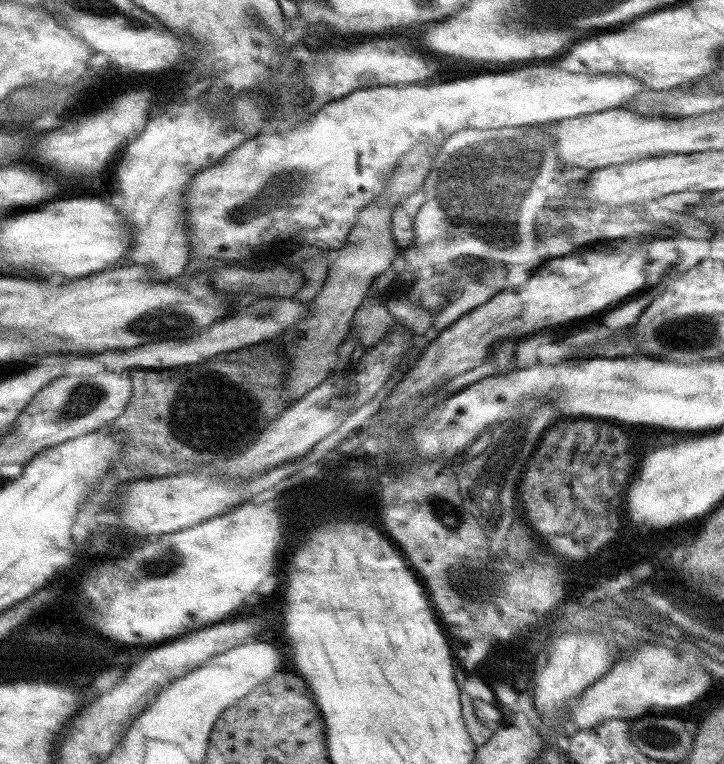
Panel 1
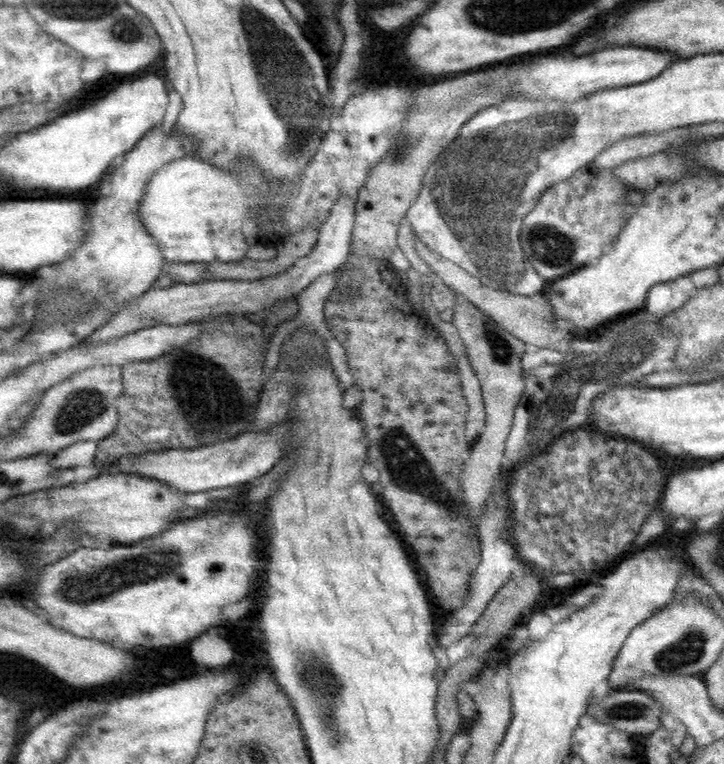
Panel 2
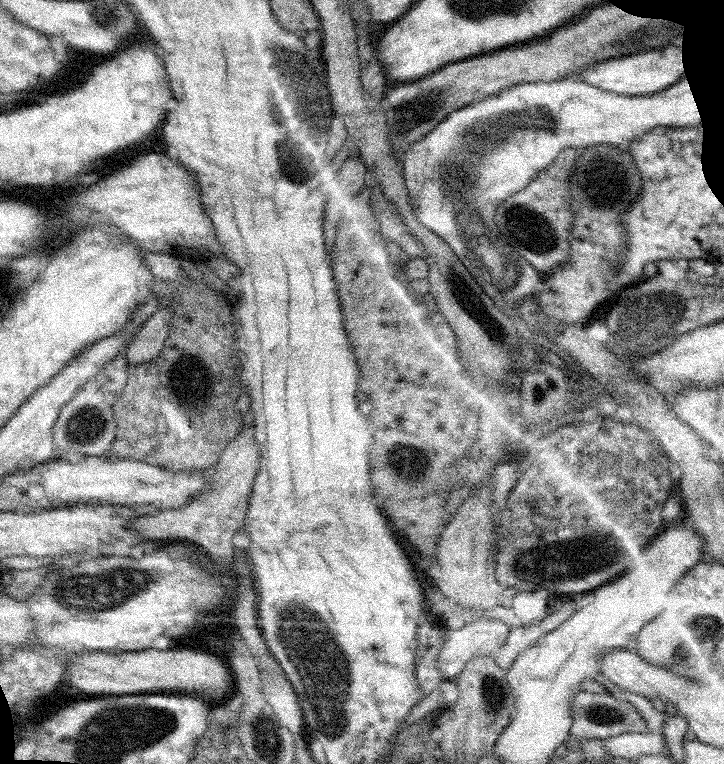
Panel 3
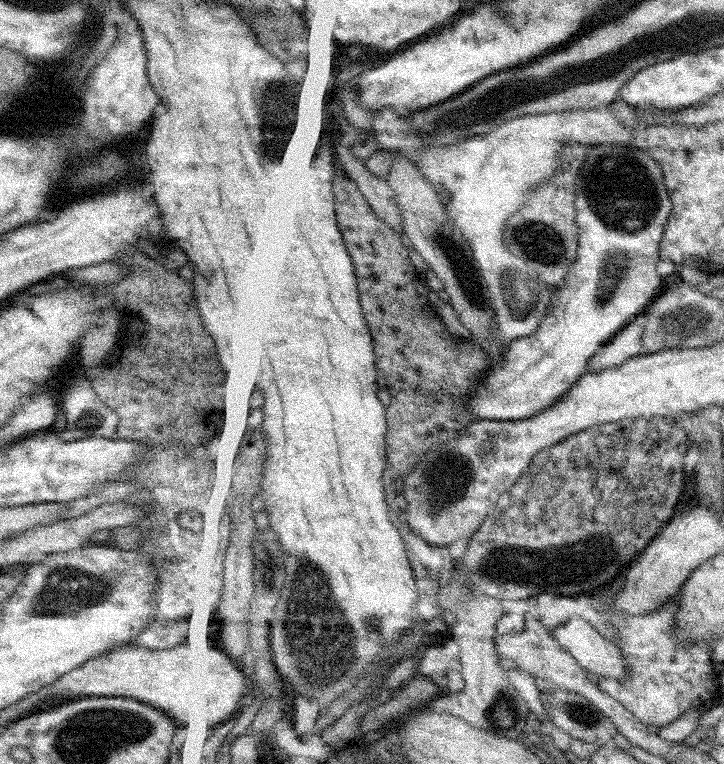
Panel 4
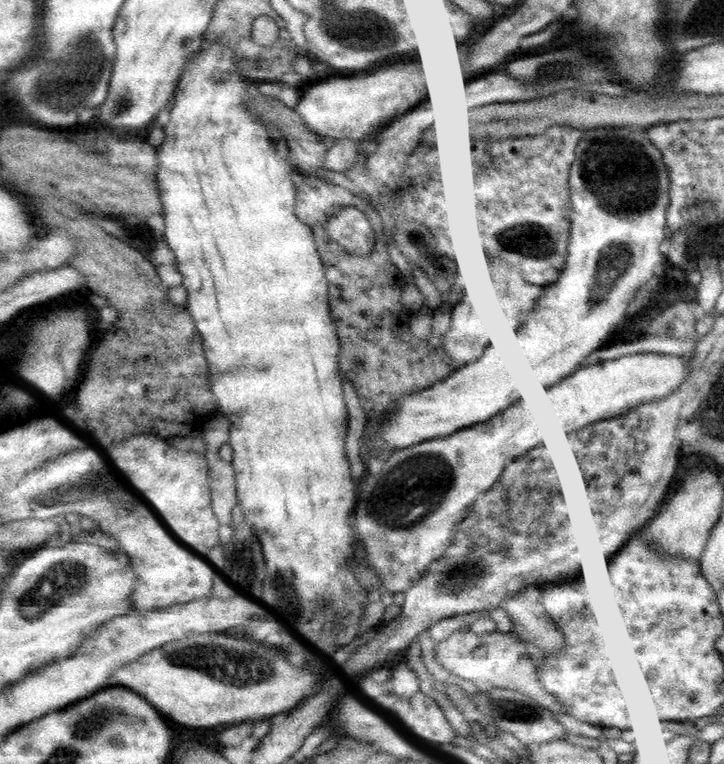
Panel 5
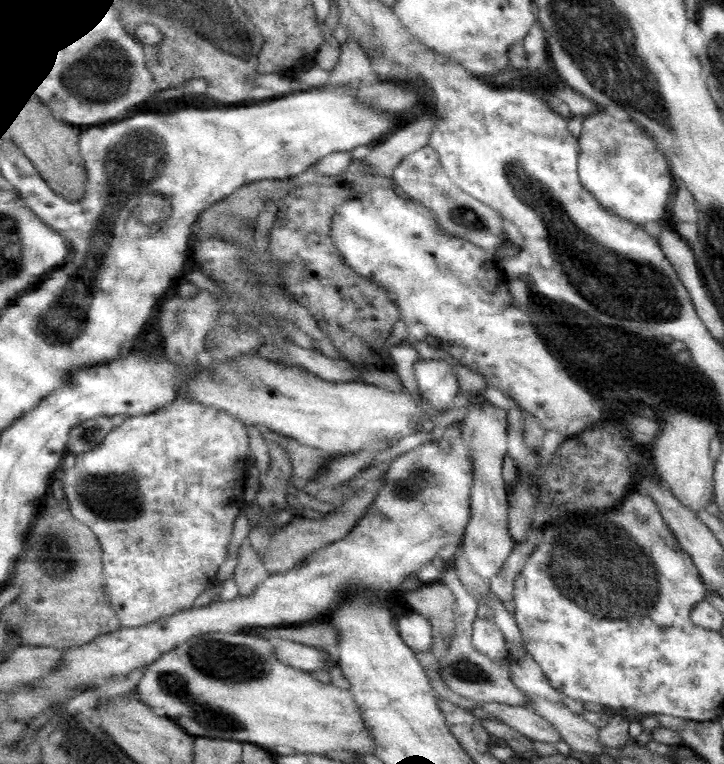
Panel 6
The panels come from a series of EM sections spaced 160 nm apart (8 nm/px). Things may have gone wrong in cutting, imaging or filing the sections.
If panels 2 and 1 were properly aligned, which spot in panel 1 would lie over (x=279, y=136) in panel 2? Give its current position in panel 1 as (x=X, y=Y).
(x=280, y=140)

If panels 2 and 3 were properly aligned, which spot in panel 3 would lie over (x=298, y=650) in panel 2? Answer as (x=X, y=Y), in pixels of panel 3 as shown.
(x=301, y=643)

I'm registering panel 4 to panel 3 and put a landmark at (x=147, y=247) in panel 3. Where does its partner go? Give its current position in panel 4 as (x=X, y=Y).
(x=128, y=255)

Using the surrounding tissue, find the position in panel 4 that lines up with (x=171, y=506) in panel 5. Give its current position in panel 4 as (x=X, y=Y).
(x=190, y=484)

